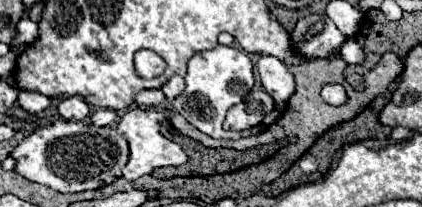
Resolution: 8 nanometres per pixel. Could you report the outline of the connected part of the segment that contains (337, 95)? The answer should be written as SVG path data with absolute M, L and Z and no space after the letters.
M326 84L324 90L332 90L332 102L328 102L328 104L340 106L340 104L346 102L346 92L344 92L344 88L340 84Z

